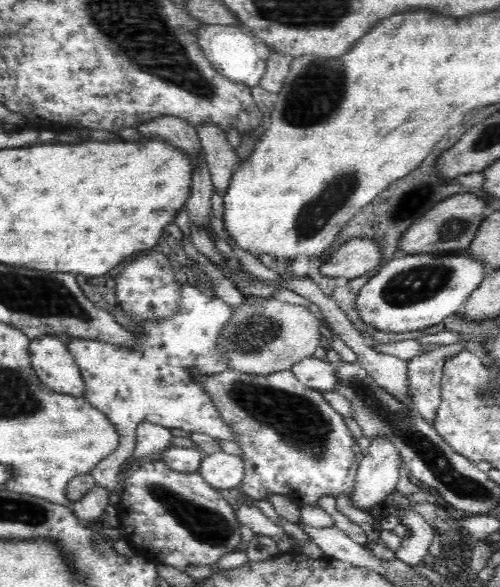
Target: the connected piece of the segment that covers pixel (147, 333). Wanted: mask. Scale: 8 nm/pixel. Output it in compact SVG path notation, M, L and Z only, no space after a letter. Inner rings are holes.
M183 285L180 287L181 302L178 312L164 320L145 320L138 323L141 331L134 331L136 344L132 348L121 348L115 344L99 340L71 337L66 344L69 353L75 358L79 366L81 378L85 382L84 399L89 405L100 409L108 420L115 426L120 440L115 451L112 451L104 460L97 463L90 473L99 486L107 489L110 493L119 489L121 485L120 470L124 462L127 462L133 455L136 448L137 437L136 427L143 421L163 425L169 429L183 429L190 433L205 433L214 438L235 441L236 437L232 429L221 419L216 405L213 405L212 397L205 388L198 383L189 369L196 369L202 375L213 376L228 369L228 363L224 359L224 349L216 345L220 338L224 325L232 316L232 307L222 299L215 296L209 297L207 293Z

